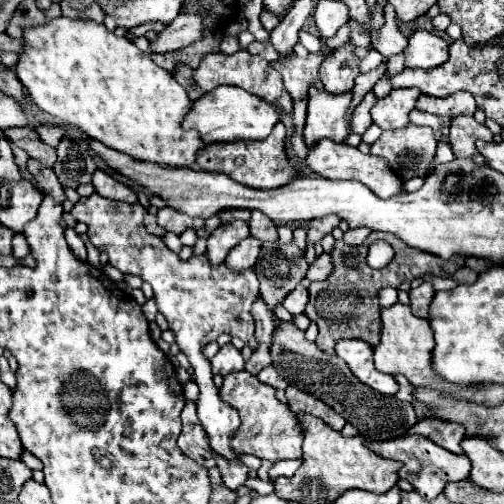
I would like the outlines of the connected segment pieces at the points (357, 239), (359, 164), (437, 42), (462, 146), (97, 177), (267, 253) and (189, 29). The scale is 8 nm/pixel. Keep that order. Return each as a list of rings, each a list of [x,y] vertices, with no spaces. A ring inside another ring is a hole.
[[[357,228],[357,230],[347,230],[345,236],[343,236],[343,240],[349,246],[361,246],[367,236],[369,236],[369,230],[367,228]]]
[[[321,140],[317,146],[309,150],[305,164],[315,174],[327,180],[359,180],[361,184],[369,186],[381,198],[391,198],[391,196],[405,192],[401,176],[393,168],[389,168],[389,164],[381,156],[363,154],[359,148],[353,148],[349,144],[335,144],[333,140]]]
[[[415,30],[409,36],[409,46],[405,48],[405,68],[423,68],[431,70],[445,64],[449,58],[449,44],[427,32]]]
[[[457,116],[451,120],[451,150],[455,154],[455,158],[471,158],[475,160],[475,164],[485,166],[485,158],[477,152],[475,148],[475,140],[483,140],[483,142],[491,142],[493,134],[489,132],[487,126],[479,124],[473,116]]]
[[[97,170],[93,174],[93,186],[95,186],[95,192],[103,198],[111,198],[111,200],[123,200],[123,202],[129,202],[129,204],[135,204],[137,202],[137,194],[127,188],[125,184],[113,180],[109,174]]]
[[[295,242],[267,244],[267,248],[261,250],[255,270],[261,282],[261,298],[271,312],[275,312],[275,308],[283,304],[285,296],[305,278],[307,268],[305,256]]]
[[[179,14],[163,32],[157,34],[149,48],[153,54],[167,54],[177,48],[185,48],[201,38],[201,18]]]

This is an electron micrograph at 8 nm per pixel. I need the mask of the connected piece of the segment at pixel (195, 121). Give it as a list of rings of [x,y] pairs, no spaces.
[[[221,86],[211,92],[207,92],[203,98],[193,102],[193,108],[189,116],[185,118],[183,128],[195,128],[201,138],[211,144],[211,142],[233,142],[239,138],[245,140],[265,140],[273,126],[279,122],[281,112],[275,104],[263,102],[261,98],[233,86]]]

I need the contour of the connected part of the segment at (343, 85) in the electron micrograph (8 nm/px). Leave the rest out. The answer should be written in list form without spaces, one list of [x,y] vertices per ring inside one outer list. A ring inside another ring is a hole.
[[[345,44],[337,48],[329,58],[323,60],[319,68],[321,82],[331,94],[347,94],[355,86],[355,78],[359,76],[359,58],[351,52],[353,44]]]

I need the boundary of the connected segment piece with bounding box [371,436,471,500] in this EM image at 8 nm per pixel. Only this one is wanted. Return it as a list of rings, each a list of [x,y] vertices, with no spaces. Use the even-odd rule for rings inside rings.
[[[403,436],[397,440],[387,440],[385,444],[371,444],[371,446],[375,448],[375,452],[379,456],[403,462],[405,466],[401,468],[399,478],[407,480],[415,488],[415,492],[419,492],[423,498],[429,498],[429,500],[433,500],[437,494],[441,494],[445,484],[467,480],[469,472],[471,472],[471,460],[467,456],[457,456],[421,436]]]

